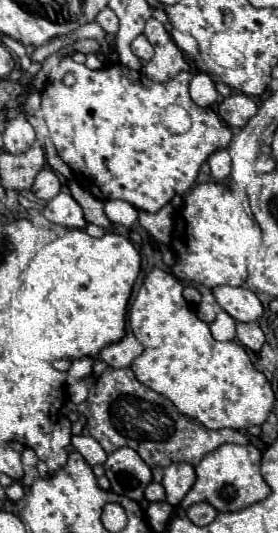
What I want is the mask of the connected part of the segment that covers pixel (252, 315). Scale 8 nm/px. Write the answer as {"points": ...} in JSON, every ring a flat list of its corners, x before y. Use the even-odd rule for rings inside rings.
{"points":[[216,286,212,288,216,304,236,322,254,322,262,316,262,304,258,296,242,286]]}

